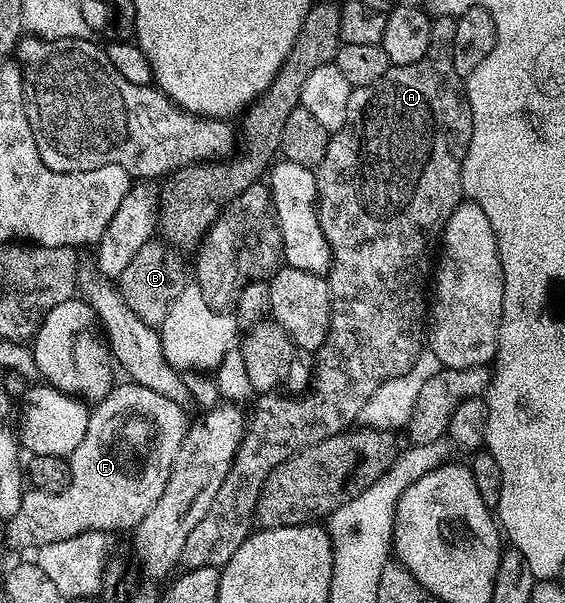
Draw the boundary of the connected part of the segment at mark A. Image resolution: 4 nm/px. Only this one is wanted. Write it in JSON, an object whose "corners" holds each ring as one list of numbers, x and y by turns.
{"corners":[[454,16,435,17,433,19,432,44,428,48,428,52,424,52,424,60,420,60,416,64,391,66,388,72,384,72,384,76,380,76,380,80,376,80,376,84,356,86,350,91,346,123,339,130,333,131,328,144,328,152,324,152,324,160,319,162,316,167,318,179,316,209,320,220,320,228,330,245,331,268,328,275,330,283,330,336,325,344,316,351,316,361,312,366,312,381,301,397,287,396,282,392,262,392,257,395,258,403,254,406,254,415,249,415,242,435,242,442,234,453,234,463,228,472,228,476,224,476,224,484,220,484,220,492,216,492,208,512,204,512,204,520,200,520,200,524,196,524,196,528,192,528,192,532,188,532,188,540,184,540,184,552,180,562,185,569,226,566,228,560,232,560,232,556,236,556,236,548,240,548,240,544,244,544,246,537,252,533,252,527,256,522,254,516,256,504,260,500,264,480,268,480,272,468,284,464,284,460,296,456,296,452,308,448,312,444,320,444,320,440,328,440,329,437,351,429,358,422,364,404,368,404,368,396,372,396,372,392,376,392,376,388,380,388,380,384,384,384,384,380,408,372,408,368,412,368,412,364,417,360,418,353,424,349,424,331,428,326,428,283,432,278,430,245,433,242,435,245,441,239,442,228,445,226,448,216,452,216,455,208,464,201,462,165,466,159,466,153,470,147,472,132,474,131,474,117,472,116,470,102,466,98,464,80,456,72,456,64,454,63,457,23,457,17]]}

